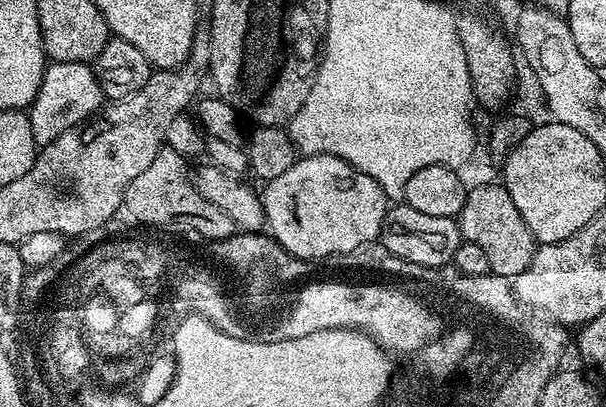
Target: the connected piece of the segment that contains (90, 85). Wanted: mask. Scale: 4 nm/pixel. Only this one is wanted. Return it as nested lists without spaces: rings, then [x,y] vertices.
[[[51,62],[40,81],[40,89],[28,108],[35,143],[45,145],[60,137],[60,133],[72,129],[79,123],[85,123],[103,103],[104,96],[90,63]]]

